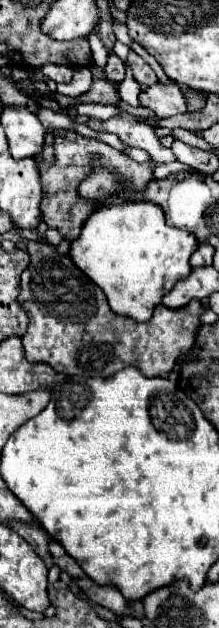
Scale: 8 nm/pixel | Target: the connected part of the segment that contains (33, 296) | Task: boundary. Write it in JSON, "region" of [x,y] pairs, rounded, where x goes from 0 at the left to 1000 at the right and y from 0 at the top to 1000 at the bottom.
{"region":[[[123,384],[123,403],[142,416],[132,425],[96,435],[96,467],[78,476],[132,505],[132,518],[96,543],[142,578],[224,578],[260,594],[388,600],[489,600],[580,581],[635,581],[635,588],[671,597],[763,597],[790,588],[808,568],[881,553],[909,524],[909,502],[927,498],[918,479],[881,476],[863,486],[799,495],[753,486],[717,486],[699,505],[671,514],[626,514],[598,505],[525,502],[461,457],[434,454],[324,416],[315,406],[279,406],[251,390],[215,384]]]}

